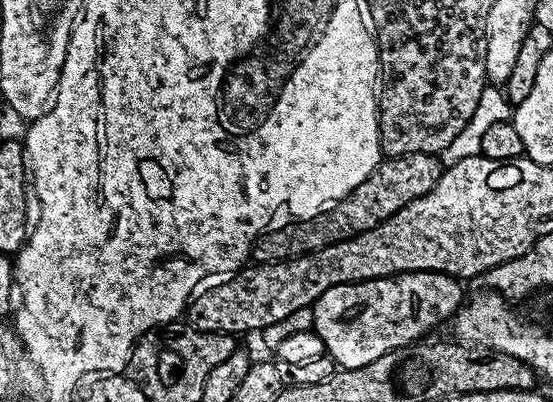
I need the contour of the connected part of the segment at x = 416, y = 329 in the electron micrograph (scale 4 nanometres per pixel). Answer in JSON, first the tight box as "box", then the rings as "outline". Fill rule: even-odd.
{"box":[313,273,465,369],"outline":[[[396,273],[393,277],[378,277],[372,281],[353,281],[350,285],[329,287],[315,300],[315,324],[313,332],[321,339],[326,356],[331,357],[336,366],[344,369],[365,367],[373,359],[381,359],[397,347],[413,345],[424,340],[430,329],[438,327],[442,321],[450,322],[465,300],[465,292],[458,280],[446,273]]]}

